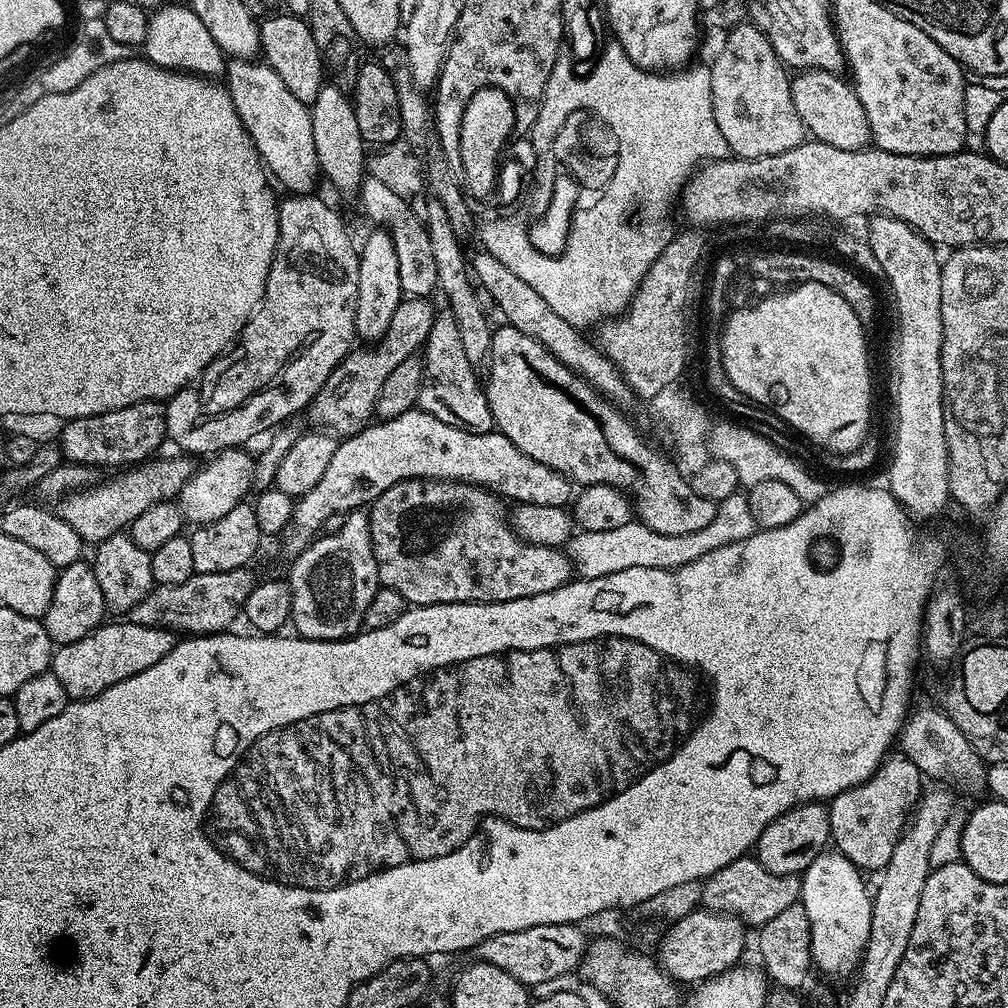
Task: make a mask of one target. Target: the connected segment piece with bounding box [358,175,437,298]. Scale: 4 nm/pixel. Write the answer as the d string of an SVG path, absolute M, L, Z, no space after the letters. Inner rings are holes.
M371 175L360 185L358 199L360 199L361 210L373 220L372 224L387 231L390 238L394 240L403 295L408 298L431 297L433 295L431 292L437 291L436 266L434 264L434 250L430 248L430 238L425 221L415 217L407 199L394 194L394 191L381 185L378 178Z

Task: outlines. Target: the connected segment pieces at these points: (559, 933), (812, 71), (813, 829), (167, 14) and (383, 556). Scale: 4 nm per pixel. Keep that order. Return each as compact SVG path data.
M579 923L543 924L517 932L494 934L480 944L478 960L481 964L493 964L509 970L524 968L523 975L529 985L548 984L559 976L570 975L575 968L577 971L583 965L584 953L588 950L590 940L589 937L584 937L584 932L580 928L583 927Z
M806 68L797 71L791 81L794 110L798 110L798 118L802 118L811 139L821 140L826 146L838 146L838 150L862 150L872 144L866 110L862 110L858 94L843 75L821 68Z
M820 802L800 804L786 814L774 818L774 822L770 822L766 830L762 830L754 856L761 866L770 870L770 874L800 876L810 866L810 862L814 862L814 858L818 858L829 847L831 838L827 807Z
M165 3L148 17L148 38L142 49L143 55L152 64L162 66L166 70L175 72L190 72L194 76L205 78L220 78L226 72L226 57L224 52L210 38L210 30L202 23L202 18L194 14L194 10L187 3Z
M404 480L390 486L370 505L368 512L370 538L377 558L380 584L390 590L398 590L405 602L412 606L425 604L488 604L488 489L479 484L461 484L459 480Z

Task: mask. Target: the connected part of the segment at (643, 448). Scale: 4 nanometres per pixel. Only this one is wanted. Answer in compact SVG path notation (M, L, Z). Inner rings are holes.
M497 327L492 333L487 368L484 392L488 396L495 431L510 438L522 454L534 458L534 462L542 462L542 466L550 466L550 470L558 470L577 485L605 484L619 488L634 501L634 512L639 522L660 534L690 534L705 529L715 520L717 501L702 498L693 490L686 476L640 437L639 430L620 413L623 411L617 405L604 399L576 372L558 362L542 342L522 334L522 330L517 328Z

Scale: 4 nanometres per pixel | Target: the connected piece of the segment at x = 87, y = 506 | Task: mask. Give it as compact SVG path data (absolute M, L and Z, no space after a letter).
M161 455L159 458L149 458L139 466L129 467L113 475L116 477L106 481L105 484L97 483L95 486L82 488L78 492L68 493L63 500L59 501L59 516L69 526L74 526L74 530L78 530L81 538L92 546L110 538L110 534L125 531L132 525L134 518L138 518L138 514L146 514L150 506L175 501L180 495L182 486L186 486L186 482L196 473L197 465L192 464L191 455L176 455L180 456Z

